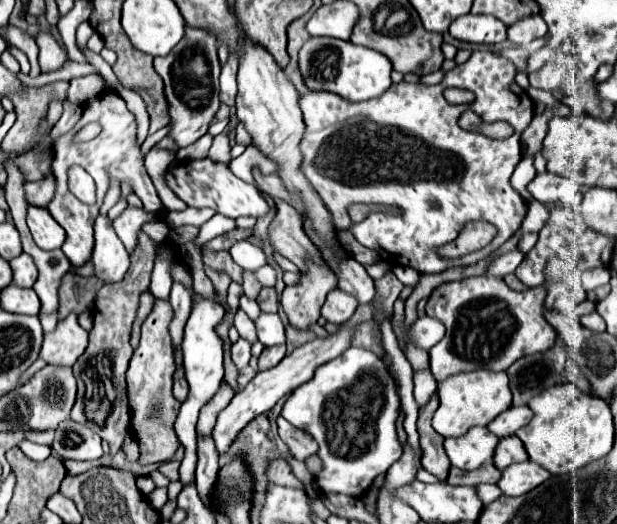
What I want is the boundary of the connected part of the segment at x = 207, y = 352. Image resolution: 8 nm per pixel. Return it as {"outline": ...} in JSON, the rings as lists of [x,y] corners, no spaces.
{"outline":[[[193,293],[193,309],[191,315],[187,319],[185,325],[185,333],[183,333],[183,355],[185,355],[185,379],[189,383],[189,397],[181,403],[177,421],[175,421],[175,433],[181,441],[181,445],[185,447],[185,457],[181,461],[181,469],[179,469],[179,479],[183,485],[187,485],[189,481],[193,481],[195,477],[195,463],[197,463],[197,435],[195,435],[195,425],[197,425],[197,417],[203,405],[207,405],[211,401],[211,397],[217,393],[221,379],[223,379],[223,351],[221,351],[221,341],[215,333],[215,327],[221,323],[225,315],[225,309],[221,305],[217,305],[215,301],[209,299],[199,299]]]}

